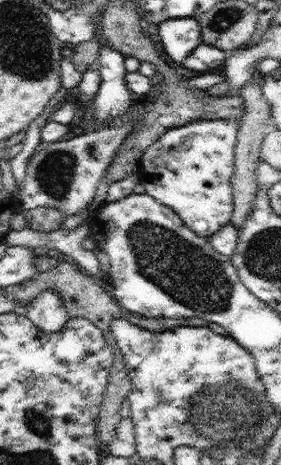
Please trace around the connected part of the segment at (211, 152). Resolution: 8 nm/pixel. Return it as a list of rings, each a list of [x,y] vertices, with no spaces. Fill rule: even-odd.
[[[198,119],[165,131],[142,152],[137,173],[145,193],[171,207],[196,235],[208,238],[232,219],[231,177],[238,128],[239,121],[235,119]]]

